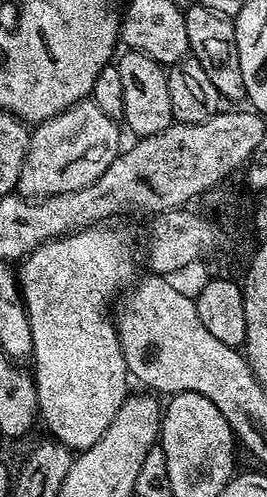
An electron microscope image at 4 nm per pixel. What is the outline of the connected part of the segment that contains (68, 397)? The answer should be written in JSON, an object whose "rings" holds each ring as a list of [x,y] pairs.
{"rings":[[[95,225],[86,228],[85,231],[76,231],[72,235],[63,235],[61,239],[49,239],[46,243],[41,243],[37,249],[31,251],[29,255],[21,260],[20,266],[17,268],[18,286],[22,289],[22,300],[26,306],[28,313],[28,325],[32,329],[32,374],[34,376],[34,384],[36,385],[36,393],[38,394],[38,414],[41,422],[46,422],[46,427],[51,431],[53,438],[57,442],[62,443],[70,448],[71,452],[86,451],[92,445],[96,445],[96,441],[100,441],[100,437],[104,437],[104,429],[108,429],[108,425],[112,425],[112,417],[116,417],[116,413],[120,409],[120,405],[126,400],[128,388],[126,388],[126,379],[128,380],[128,372],[126,362],[124,361],[124,353],[122,346],[118,340],[118,328],[115,320],[106,316],[106,302],[113,297],[117,291],[125,292],[127,288],[135,282],[134,275],[134,247],[133,239],[126,231],[113,231],[110,225]]]}

